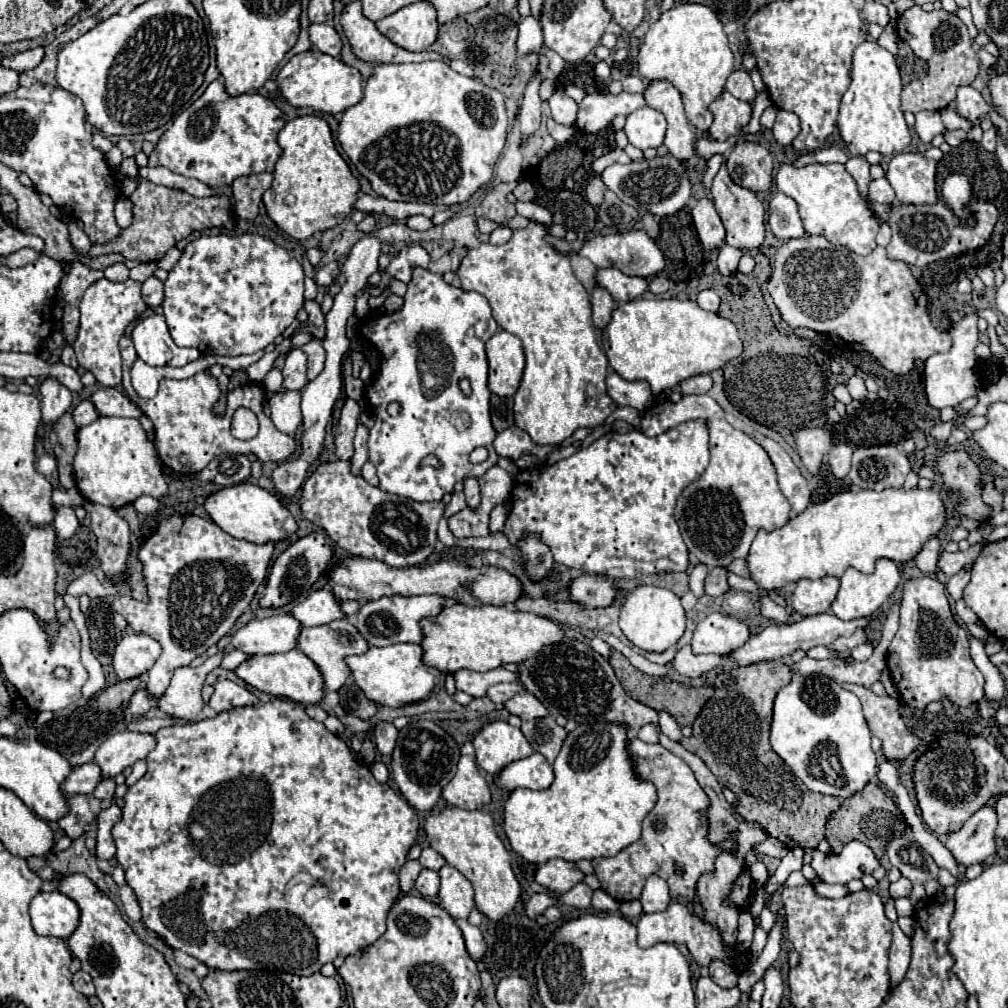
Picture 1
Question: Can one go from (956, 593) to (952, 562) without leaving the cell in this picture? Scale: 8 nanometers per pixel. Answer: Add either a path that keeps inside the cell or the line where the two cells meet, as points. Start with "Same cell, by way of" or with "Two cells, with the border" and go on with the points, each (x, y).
Two cells, with the border (950, 578), (953, 577), (953, 575), (956, 575), (959, 571), (961, 571), (963, 567), (972, 566)

